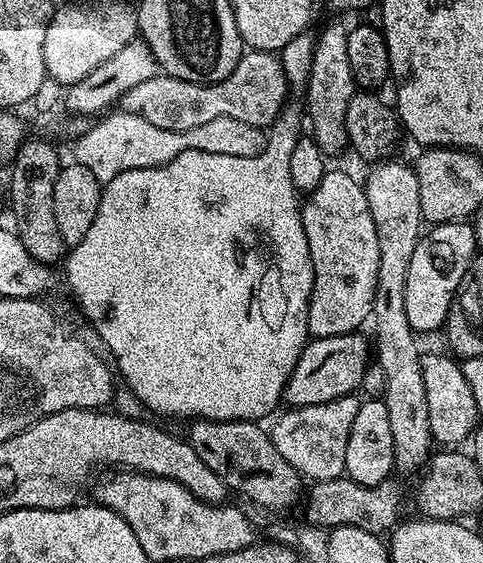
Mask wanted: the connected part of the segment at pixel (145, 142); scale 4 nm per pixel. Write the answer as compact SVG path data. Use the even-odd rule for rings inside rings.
M122 111L120 117L122 131L91 129L73 140L73 162L84 165L84 169L90 170L92 177L96 177L96 181L103 185L128 169L163 167L172 161L172 157L188 149L200 149L204 153L228 153L228 157L252 157L263 154L265 149L267 132L233 117L218 117L187 132L156 129L156 125L144 121L144 117L136 117L136 113Z

